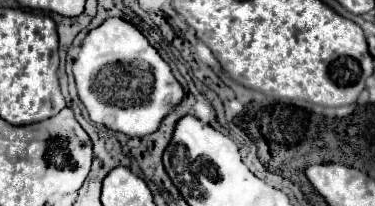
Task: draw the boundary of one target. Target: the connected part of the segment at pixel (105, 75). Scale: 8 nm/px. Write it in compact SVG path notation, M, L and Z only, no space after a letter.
M109 18L85 36L81 52L73 62L73 76L79 100L87 108L89 118L129 138L155 132L167 112L183 98L183 88L167 62L133 24L121 18Z

